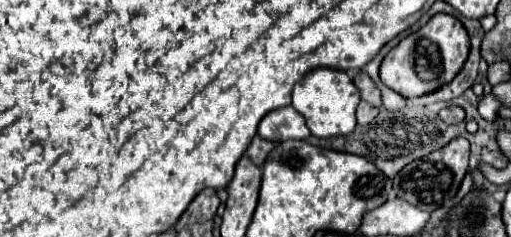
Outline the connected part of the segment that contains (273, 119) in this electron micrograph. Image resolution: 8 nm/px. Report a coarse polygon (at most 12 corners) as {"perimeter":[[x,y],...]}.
{"perimeter":[[292,106],[266,114],[266,140],[306,140],[310,130]]}

